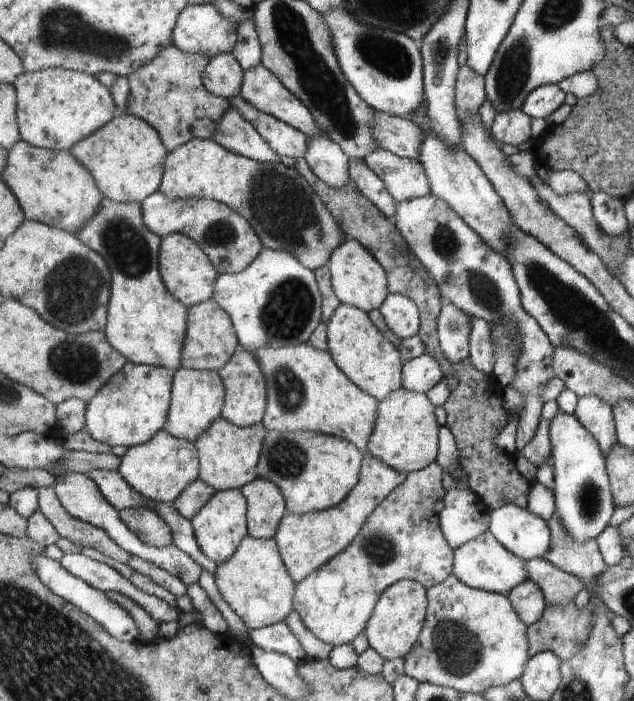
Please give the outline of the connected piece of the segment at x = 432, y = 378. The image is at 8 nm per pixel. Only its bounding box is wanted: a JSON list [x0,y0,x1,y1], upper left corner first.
[402,352,444,394]

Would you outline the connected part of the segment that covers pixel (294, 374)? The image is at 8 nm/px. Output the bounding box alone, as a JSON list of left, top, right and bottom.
[255,343,380,454]

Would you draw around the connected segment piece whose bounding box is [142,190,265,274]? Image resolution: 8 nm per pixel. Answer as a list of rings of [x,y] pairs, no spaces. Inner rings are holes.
[[[160,190],[143,202],[145,224],[162,239],[172,234],[186,234],[209,255],[219,274],[245,270],[264,249],[252,223],[225,203],[213,199],[172,199]]]

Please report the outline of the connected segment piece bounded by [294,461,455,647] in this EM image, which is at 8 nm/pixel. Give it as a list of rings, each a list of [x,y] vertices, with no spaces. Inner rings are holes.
[[[436,461],[409,473],[405,482],[397,486],[371,513],[366,525],[347,549],[320,569],[308,574],[303,581],[296,583],[294,610],[300,614],[302,623],[317,638],[332,647],[349,644],[367,628],[381,594],[392,584],[411,579],[430,589],[453,575],[455,549],[448,543],[441,528],[441,512],[437,513],[435,510],[435,504],[439,500],[443,501],[446,494],[443,488],[443,468]]]

